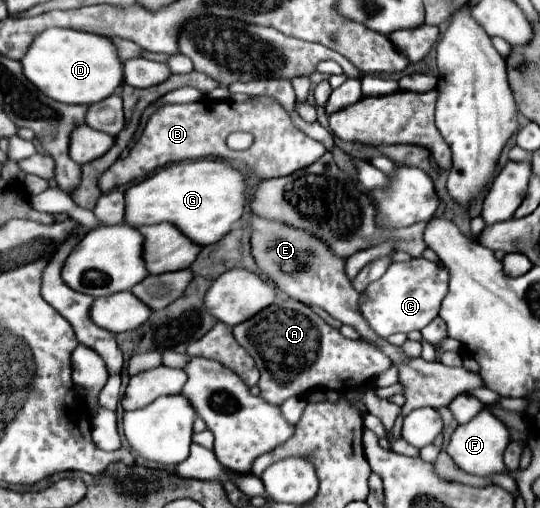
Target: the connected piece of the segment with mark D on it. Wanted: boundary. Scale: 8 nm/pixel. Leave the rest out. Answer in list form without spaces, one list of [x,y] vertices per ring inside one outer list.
[[[46,29],[40,33],[20,59],[24,77],[34,83],[42,93],[60,103],[82,103],[92,105],[98,103],[122,85],[122,61],[110,39],[84,33],[76,29]]]

